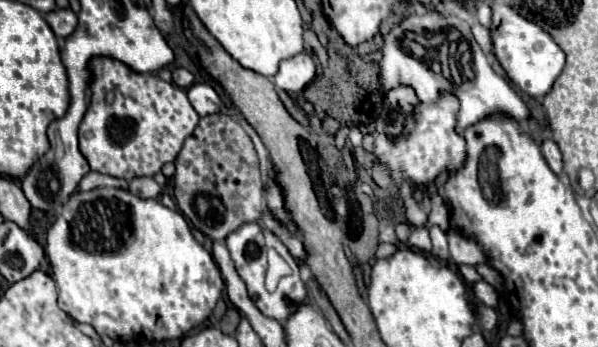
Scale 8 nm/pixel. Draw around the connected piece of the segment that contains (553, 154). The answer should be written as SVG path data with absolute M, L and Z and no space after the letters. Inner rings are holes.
M545 138L541 142L541 152L543 152L543 158L545 162L549 164L549 168L555 172L555 174L561 174L563 170L563 160L561 160L561 152L557 148L557 144L551 140L551 138Z

